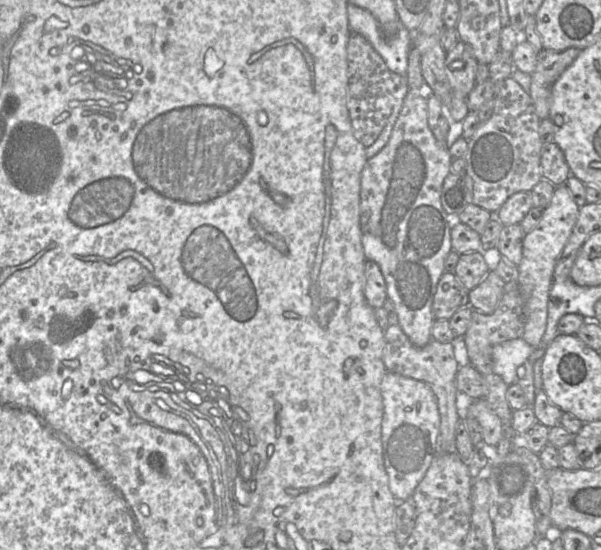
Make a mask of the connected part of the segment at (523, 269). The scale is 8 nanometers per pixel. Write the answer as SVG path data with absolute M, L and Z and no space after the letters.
M566 185L555 187L550 204L543 209L540 222L523 239L522 260L517 266L517 281L525 302L523 338L534 348L540 347L546 331L549 294L554 282L554 269L576 224L579 208Z

